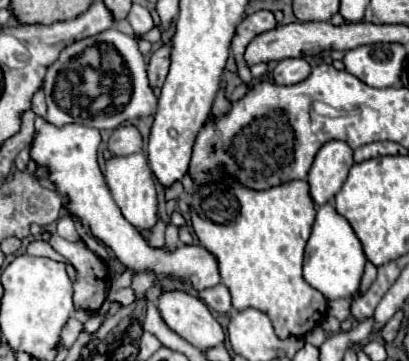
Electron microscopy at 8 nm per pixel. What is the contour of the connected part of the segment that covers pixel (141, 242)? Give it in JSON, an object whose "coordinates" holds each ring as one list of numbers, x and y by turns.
{"coordinates":[[37,116,34,126,35,138,29,150,31,160,35,160,37,166,47,170,47,178,55,184,57,194,69,198,65,210,77,216,83,224,87,224,89,232,107,248,111,248,113,254,119,258,119,262,125,266,125,272,119,278,111,278,111,290,131,286,133,276,141,272,153,272,157,278,177,278,189,284,193,290,205,290,221,282,217,258,205,246,181,244,175,250,153,248,149,246,147,238,123,218,97,162,97,150,101,142,101,134,97,128,83,124,67,124,59,128,49,124,41,116]]}

